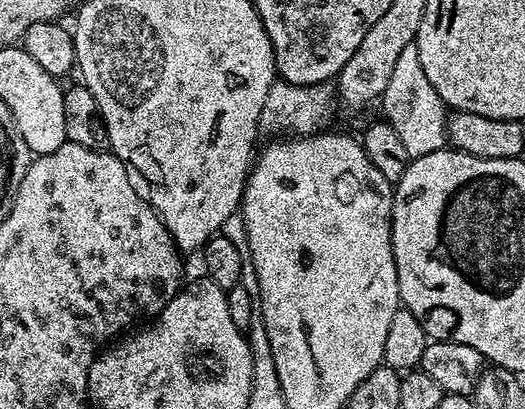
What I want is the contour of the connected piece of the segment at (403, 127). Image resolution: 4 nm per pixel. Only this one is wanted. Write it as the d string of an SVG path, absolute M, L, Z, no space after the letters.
M416 43L406 46L399 53L399 58L395 61L395 70L391 74L391 79L387 81L387 90L381 96L379 107L385 111L383 113L385 123L391 126L391 130L395 130L395 134L399 134L411 158L431 154L446 147L447 109L439 94L435 94L435 86L431 86L423 65L419 63Z

